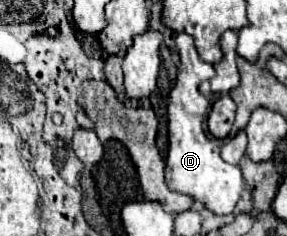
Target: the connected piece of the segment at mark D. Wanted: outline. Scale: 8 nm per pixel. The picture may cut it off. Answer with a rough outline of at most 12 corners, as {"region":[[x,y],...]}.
{"region":[[193,38],[181,54],[167,106],[169,190],[231,214],[245,184],[223,162],[203,120],[201,80],[215,70]]}

